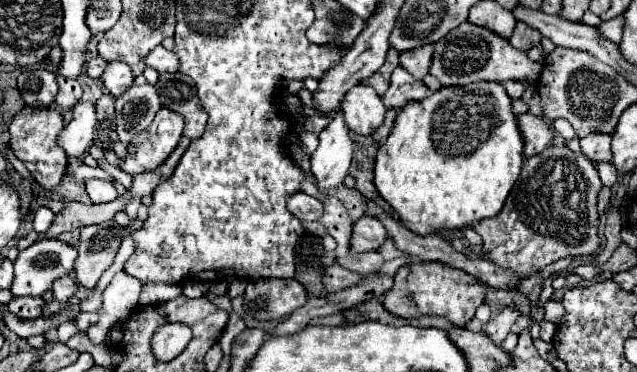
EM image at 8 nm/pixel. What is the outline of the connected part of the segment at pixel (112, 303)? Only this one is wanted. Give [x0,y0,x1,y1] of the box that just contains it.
[87,270,143,344]

